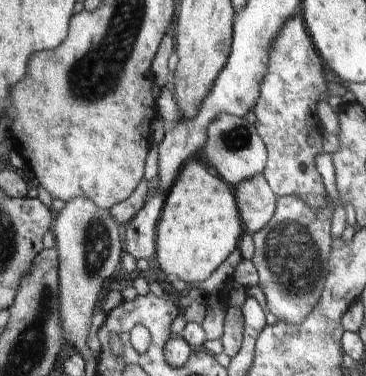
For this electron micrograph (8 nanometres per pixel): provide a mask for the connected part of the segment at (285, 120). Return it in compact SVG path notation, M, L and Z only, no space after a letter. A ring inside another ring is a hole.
M296 16L290 19L272 43L268 72L253 110L258 119L255 127L268 157L261 175L274 194L292 194L313 210L327 204L325 185L314 165L316 155L324 153L321 144L324 128L317 115L317 104L328 101L322 65L304 21Z

